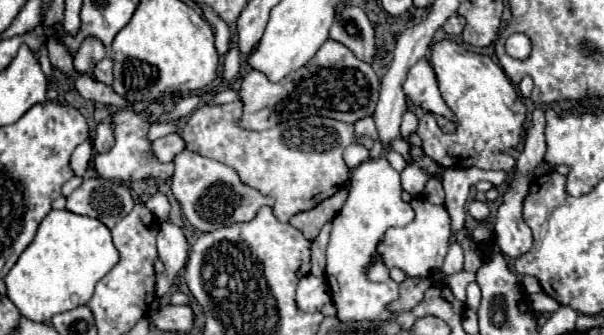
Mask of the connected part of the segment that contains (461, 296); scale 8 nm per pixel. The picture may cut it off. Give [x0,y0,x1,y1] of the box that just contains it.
[443,270,475,304]

